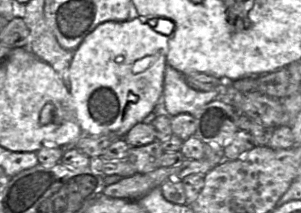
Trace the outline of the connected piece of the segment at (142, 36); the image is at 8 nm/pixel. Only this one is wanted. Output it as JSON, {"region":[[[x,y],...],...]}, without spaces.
{"region":[[[155,16],[100,23],[73,51],[69,68],[69,92],[82,133],[115,133],[123,138],[135,124],[143,122],[160,102],[170,35],[156,32],[147,23],[148,18]]]}

